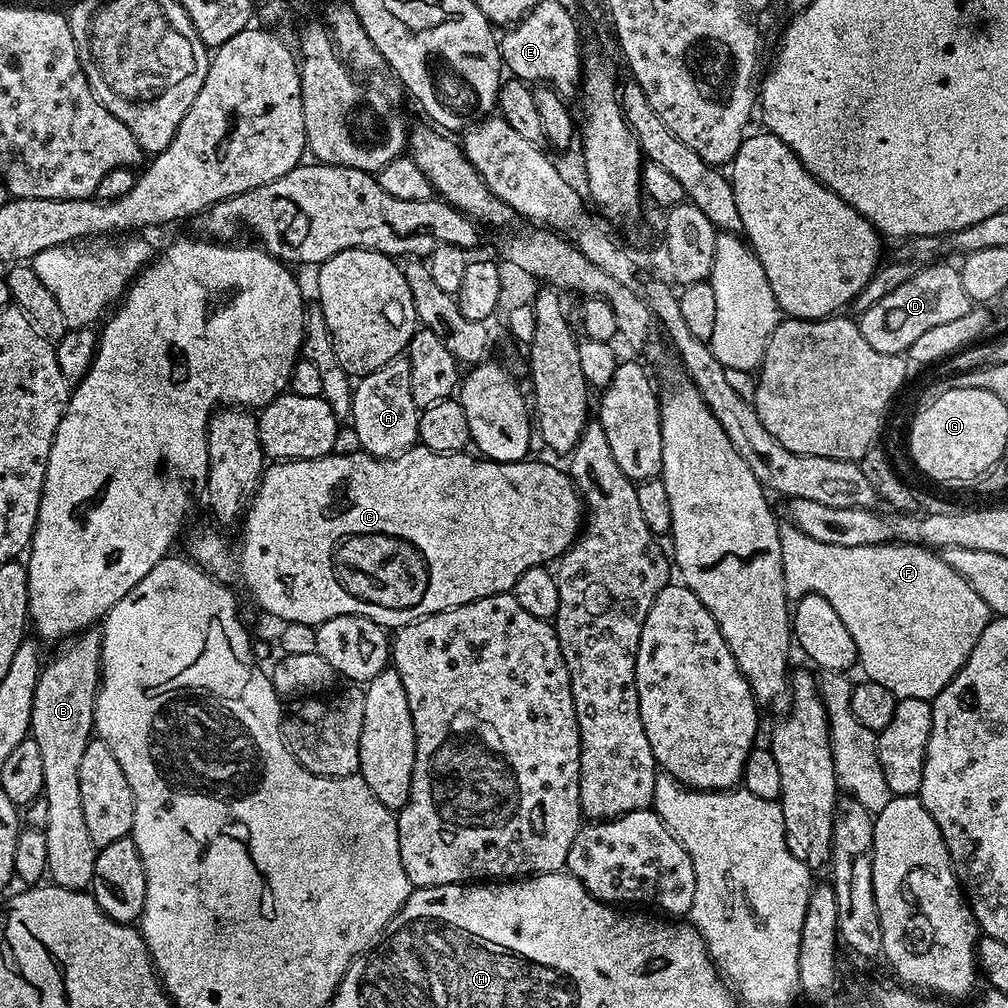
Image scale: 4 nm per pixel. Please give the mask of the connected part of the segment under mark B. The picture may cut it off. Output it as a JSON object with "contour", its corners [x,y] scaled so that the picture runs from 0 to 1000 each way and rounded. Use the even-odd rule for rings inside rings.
{"contour":[[[84,625],[66,640],[68,643],[64,647],[58,648],[49,659],[47,656],[40,664],[32,701],[30,730],[31,733],[38,736],[38,744],[42,748],[42,770],[44,772],[42,792],[48,801],[48,813],[42,822],[46,827],[47,868],[50,870],[51,876],[58,878],[59,881],[74,885],[90,882],[93,855],[97,844],[95,837],[89,831],[89,823],[85,823],[85,811],[81,809],[81,784],[77,781],[77,760],[81,756],[81,747],[93,730],[95,688],[99,686],[100,634],[98,626]]]}

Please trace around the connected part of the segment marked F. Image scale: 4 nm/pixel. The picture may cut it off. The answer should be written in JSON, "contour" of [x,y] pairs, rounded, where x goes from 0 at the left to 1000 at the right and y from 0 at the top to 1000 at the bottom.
{"contour":[[[784,518],[775,523],[774,537],[776,538],[778,584],[781,585],[783,592],[793,593],[799,591],[801,587],[810,587],[815,593],[819,593],[819,597],[823,597],[823,601],[827,601],[827,609],[831,609],[831,613],[835,613],[839,625],[843,625],[843,633],[847,633],[852,662],[854,664],[857,662],[856,670],[860,674],[871,677],[871,681],[879,681],[879,685],[883,685],[891,692],[915,692],[922,696],[928,694],[929,689],[944,676],[946,669],[950,669],[950,665],[958,657],[962,645],[966,645],[966,637],[970,637],[974,625],[978,625],[982,614],[978,597],[974,597],[974,593],[970,593],[970,589],[966,589],[962,580],[937,557],[936,551],[930,550],[920,543],[911,540],[827,542],[823,538],[810,538],[808,534],[796,530],[796,526],[792,526]]]}

